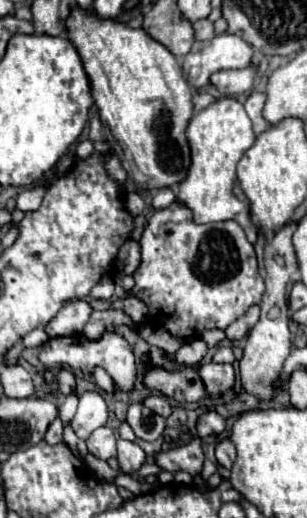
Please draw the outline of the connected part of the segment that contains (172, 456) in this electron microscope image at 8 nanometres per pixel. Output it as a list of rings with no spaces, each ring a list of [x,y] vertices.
[[[193,437],[187,445],[175,447],[169,451],[161,451],[157,457],[157,465],[169,473],[187,471],[191,477],[199,475],[205,463],[205,453],[199,437]]]

